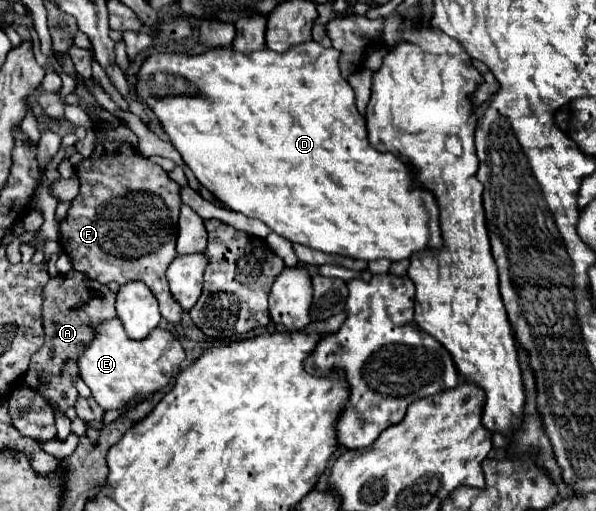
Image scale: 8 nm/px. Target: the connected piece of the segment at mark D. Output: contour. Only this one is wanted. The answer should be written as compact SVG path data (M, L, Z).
M310 41L306 45L290 47L284 53L274 53L270 49L254 51L254 53L234 53L232 47L226 49L208 49L200 55L186 55L186 53L154 53L150 55L140 71L136 81L136 95L156 113L160 127L168 133L172 147L180 153L184 163L192 169L200 185L204 185L210 193L214 193L224 205L230 209L264 221L272 231L286 237L292 243L306 245L310 249L318 249L324 253L336 253L346 255L354 259L390 259L400 261L410 257L414 251L420 249L438 249L442 245L442 235L438 227L438 205L430 191L426 189L412 189L412 175L408 167L390 153L380 153L368 145L368 133L366 133L366 119L356 109L354 103L354 91L348 85L348 81L340 75L338 69L338 51L326 49L316 41Z

